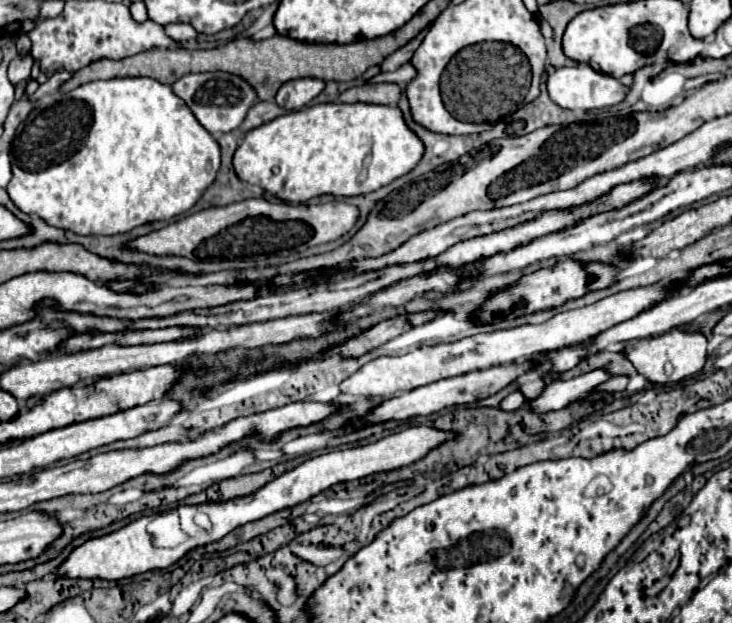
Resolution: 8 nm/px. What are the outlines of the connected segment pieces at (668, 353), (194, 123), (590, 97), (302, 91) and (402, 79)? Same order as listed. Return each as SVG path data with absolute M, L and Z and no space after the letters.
M672 328L658 336L626 342L622 352L634 364L634 368L650 382L660 382L660 384L680 382L702 370L706 362L706 336L702 332L684 332L682 328Z
M112 78L112 80L96 80L78 86L76 90L64 94L58 102L54 102L48 108L36 108L28 120L20 126L12 140L10 148L10 160L12 160L12 180L8 184L8 194L12 202L24 212L24 214L36 214L46 224L72 230L76 234L122 234L130 232L136 226L154 222L154 220L170 220L174 216L180 216L188 212L204 194L204 190L216 180L216 172L220 168L220 144L212 138L212 134L196 120L192 110L186 106L182 98L178 98L170 86L160 84L152 78Z
M588 64L552 70L548 76L548 94L558 106L568 108L568 110L594 110L594 108L616 106L626 98L626 90L618 78L614 78L610 74L596 72Z
M296 78L288 80L276 92L276 104L284 110L300 110L312 98L316 98L324 88L322 80L316 78Z
M406 62L406 64L402 64L402 66L400 66L398 70L394 70L394 72L376 74L376 76L372 78L372 82L394 82L394 84L398 84L398 86L408 86L408 82L410 82L414 76L416 76L414 66L412 66L410 62Z

